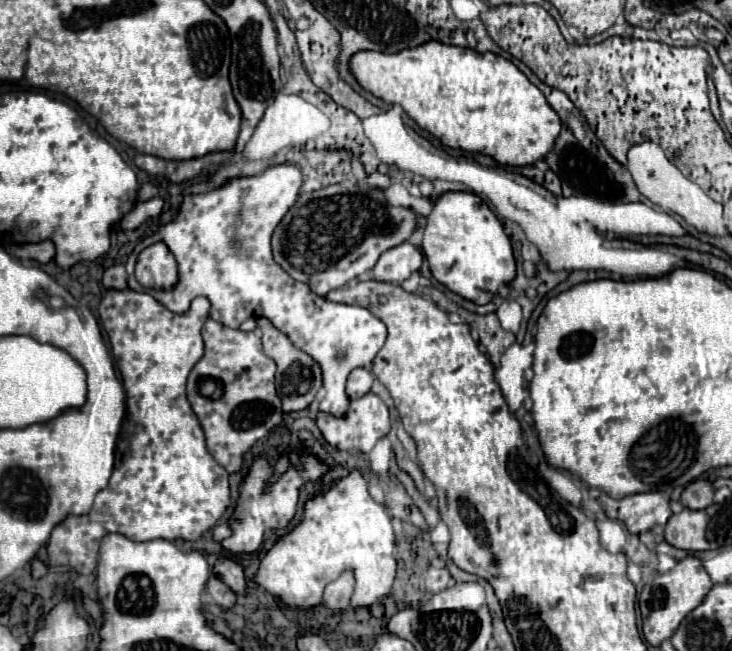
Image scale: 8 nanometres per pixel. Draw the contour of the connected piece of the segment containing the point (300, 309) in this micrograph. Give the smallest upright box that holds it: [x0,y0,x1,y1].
[126,164,386,416]

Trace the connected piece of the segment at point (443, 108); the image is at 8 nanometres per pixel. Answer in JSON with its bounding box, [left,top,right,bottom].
[350,42,562,166]

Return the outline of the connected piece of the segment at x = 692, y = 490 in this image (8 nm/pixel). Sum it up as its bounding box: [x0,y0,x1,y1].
[680,480,714,510]

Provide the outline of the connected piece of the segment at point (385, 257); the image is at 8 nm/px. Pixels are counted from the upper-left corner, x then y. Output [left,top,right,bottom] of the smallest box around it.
[374,242,422,284]

